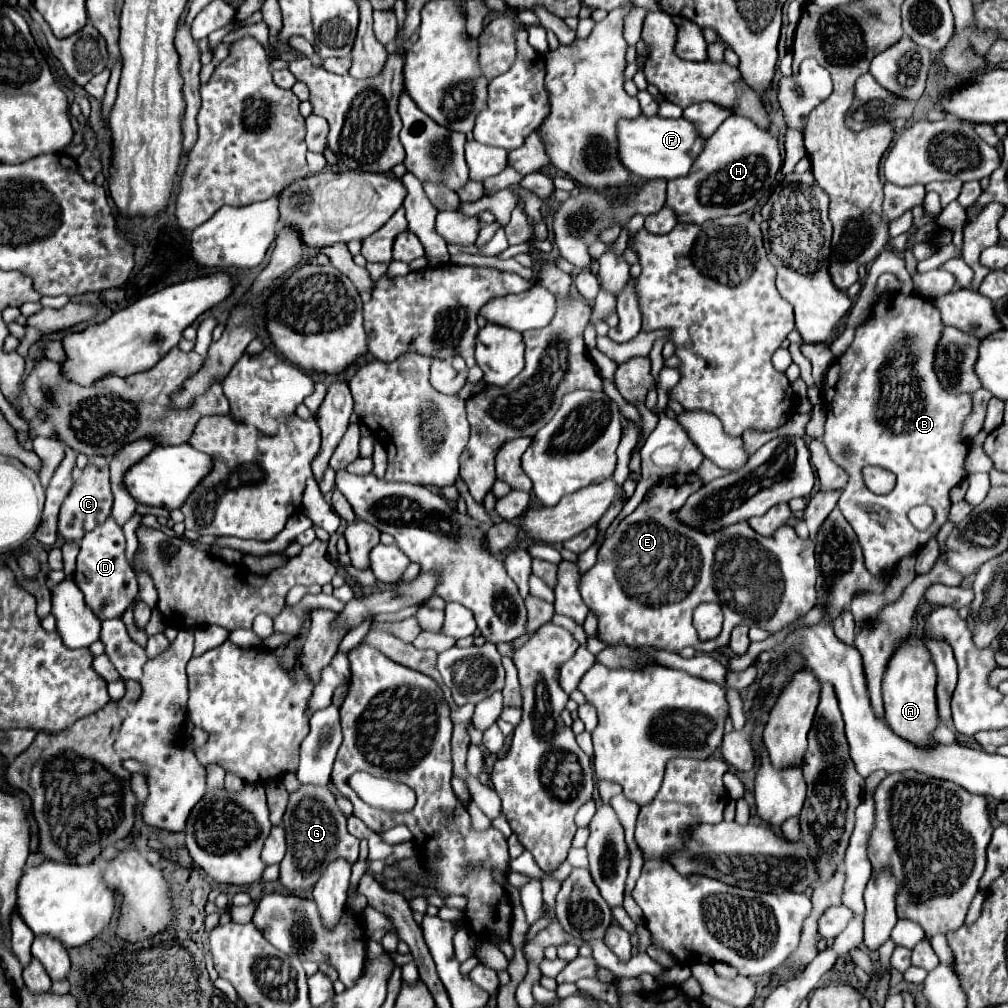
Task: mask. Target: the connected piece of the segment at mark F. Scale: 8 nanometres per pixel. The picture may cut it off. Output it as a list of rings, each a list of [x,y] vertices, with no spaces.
[[[642,115],[632,121],[618,123],[620,139],[620,161],[636,175],[646,179],[676,179],[688,175],[696,157],[704,151],[706,137],[696,129],[688,119],[664,119],[652,117],[644,119]]]

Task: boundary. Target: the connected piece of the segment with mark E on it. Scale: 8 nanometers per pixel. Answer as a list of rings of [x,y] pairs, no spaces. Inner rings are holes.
[[[694,473],[664,477],[660,485],[654,485],[648,491],[648,499],[644,499],[638,509],[618,525],[614,537],[604,541],[598,551],[598,563],[590,571],[582,573],[582,599],[598,615],[598,633],[606,643],[658,647],[674,653],[684,647],[694,647],[698,653],[710,653],[714,649],[726,647],[732,627],[740,623],[748,627],[760,625],[774,635],[814,607],[814,585],[818,579],[814,543],[810,539],[800,539],[790,525],[780,527],[772,539],[756,535],[748,523],[724,527],[716,535],[704,535],[684,527],[678,519],[674,519],[674,511],[682,507],[686,497],[700,489],[700,485],[702,481]],[[704,601],[716,601],[724,611],[724,629],[716,639],[710,641],[700,641],[692,625],[692,611]]]

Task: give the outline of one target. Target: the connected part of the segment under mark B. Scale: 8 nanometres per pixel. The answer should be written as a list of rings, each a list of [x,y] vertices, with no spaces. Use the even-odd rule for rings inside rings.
[[[900,291],[884,293],[874,303],[872,315],[866,319],[866,323],[858,327],[852,345],[826,371],[824,403],[828,419],[822,443],[832,461],[838,463],[848,473],[848,485],[840,495],[838,509],[858,535],[858,541],[868,563],[868,571],[872,571],[872,575],[892,571],[902,557],[922,549],[924,543],[938,533],[938,529],[948,519],[950,489],[956,487],[968,475],[964,465],[968,445],[960,437],[960,431],[964,419],[972,413],[972,395],[970,393],[952,395],[938,381],[938,375],[934,371],[934,355],[936,345],[942,337],[942,329],[944,323],[932,299],[926,299],[918,293],[910,295],[904,295]],[[868,465],[886,467],[888,471],[896,473],[898,483],[894,491],[890,491],[888,495],[874,495],[866,487],[862,477],[862,469]],[[916,505],[930,505],[936,513],[934,523],[926,531],[918,531],[908,519],[908,511]]]

